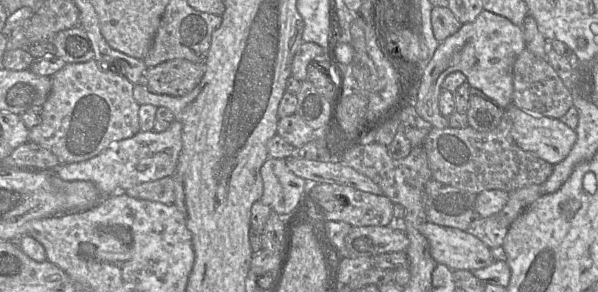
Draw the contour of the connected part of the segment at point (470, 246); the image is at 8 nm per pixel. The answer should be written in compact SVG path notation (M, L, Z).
M425 222L420 232L427 238L437 264L444 264L453 271L474 271L495 262L491 249L467 231Z

